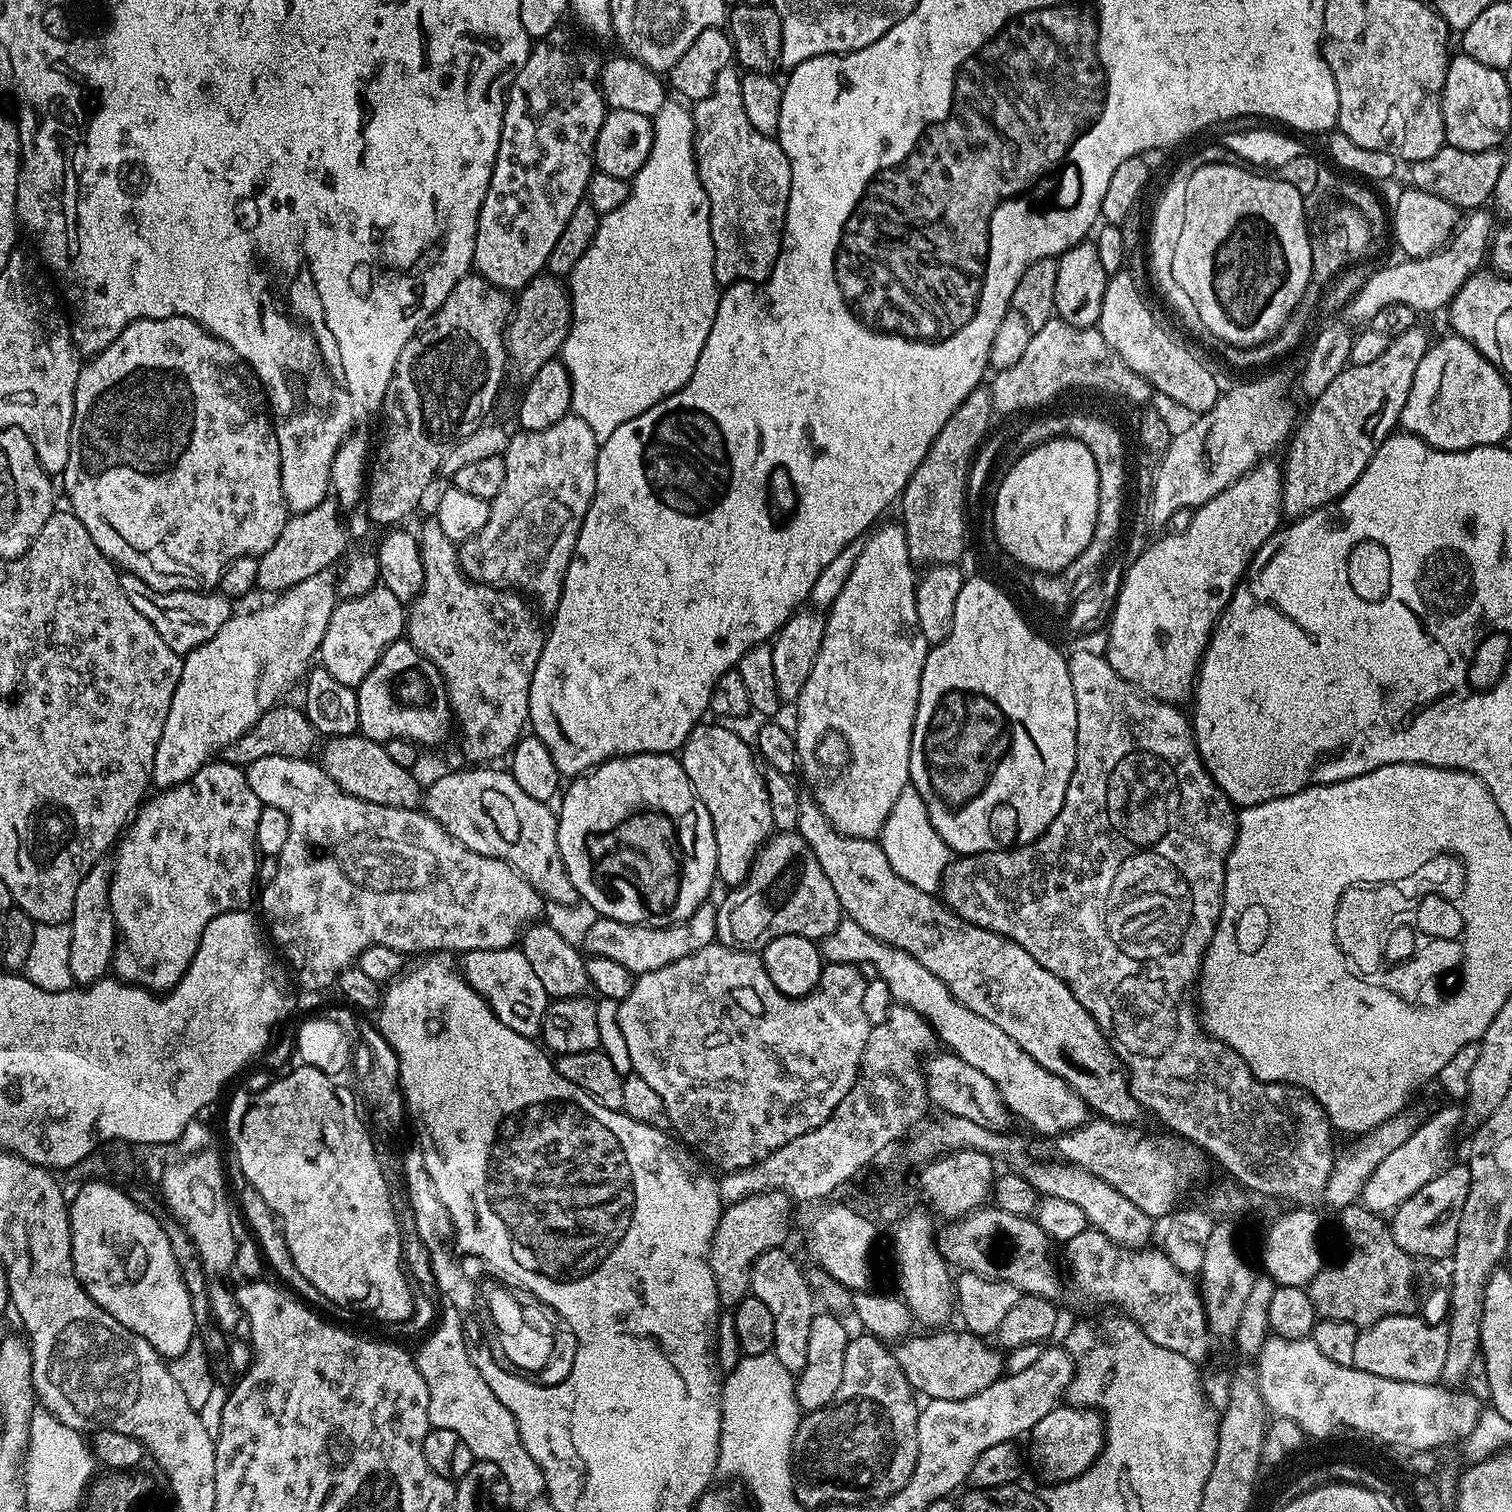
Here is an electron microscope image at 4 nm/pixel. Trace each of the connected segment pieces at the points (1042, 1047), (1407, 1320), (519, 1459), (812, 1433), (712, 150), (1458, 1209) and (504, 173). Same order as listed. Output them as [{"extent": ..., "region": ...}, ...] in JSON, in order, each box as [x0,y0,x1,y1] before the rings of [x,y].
[{"extent":[795,794,1142,1125],"region":[[[804,794],[800,796],[798,822],[795,831],[800,833],[802,839],[810,846],[810,850],[814,850],[818,862],[822,865],[822,870],[826,870],[826,878],[830,878],[830,886],[834,886],[834,894],[838,894],[840,911],[847,919],[858,922],[858,926],[862,926],[862,930],[866,930],[866,934],[874,934],[874,938],[878,938],[895,948],[903,948],[905,952],[910,953],[914,958],[918,958],[918,962],[922,962],[922,966],[926,966],[926,970],[930,970],[930,974],[937,976],[951,990],[952,997],[955,1000],[962,1002],[970,1010],[974,1010],[974,1014],[986,1018],[986,1022],[994,1022],[994,1026],[998,1026],[998,1030],[1003,1030],[1009,1038],[1014,1038],[1014,1042],[1018,1042],[1018,1046],[1022,1046],[1022,1050],[1026,1050],[1026,1054],[1030,1054],[1030,1058],[1034,1058],[1034,1062],[1038,1062],[1038,1066],[1050,1070],[1052,1074],[1058,1074],[1088,1103],[1089,1109],[1097,1117],[1104,1117],[1114,1123],[1127,1125],[1135,1125],[1139,1121],[1138,1118],[1142,1116],[1142,1109],[1139,1102],[1134,1098],[1132,1085],[1128,1083],[1128,1073],[1124,1065],[1120,1063],[1116,1056],[1116,1051],[1113,1050],[1108,1037],[1104,1035],[1104,1031],[1100,1029],[1096,1019],[1089,1014],[1086,1006],[1082,1006],[1082,1002],[1078,1002],[1078,998],[1074,998],[1074,994],[1065,980],[1058,978],[1050,970],[1046,970],[1046,966],[1039,964],[1034,958],[1034,954],[1030,954],[1021,944],[1014,942],[1009,936],[991,932],[989,928],[983,928],[977,924],[972,924],[969,920],[964,920],[957,912],[952,911],[947,904],[937,899],[933,893],[918,890],[918,886],[906,882],[906,878],[899,876],[894,870],[894,866],[890,866],[890,858],[886,858],[884,847],[875,839],[856,838],[837,832],[836,827],[828,821],[826,814],[812,799],[811,795]]]},{"extent":[1352,1314,1446,1384],"region":[[[1418,1314],[1387,1316],[1374,1322],[1369,1328],[1360,1329],[1358,1342],[1354,1345],[1352,1367],[1366,1370],[1366,1374],[1378,1374],[1378,1378],[1394,1378],[1398,1382],[1435,1384],[1442,1377],[1442,1366],[1446,1366],[1446,1334],[1444,1324],[1428,1324]]]},{"extent":[415,1306,546,1505],"region":[[[448,1306],[445,1309],[440,1325],[438,1320],[427,1333],[428,1341],[421,1346],[420,1352],[415,1353],[416,1365],[422,1378],[426,1378],[426,1390],[430,1394],[428,1423],[434,1428],[454,1430],[454,1434],[470,1446],[470,1454],[476,1460],[494,1462],[494,1466],[502,1470],[502,1478],[506,1478],[506,1486],[512,1491],[511,1503],[530,1505],[545,1495],[546,1478],[538,1462],[526,1454],[526,1446],[520,1444],[514,1414],[498,1402],[494,1390],[486,1386],[486,1378],[482,1378],[478,1366],[474,1366],[468,1353],[470,1344],[464,1334],[464,1317],[456,1308]]]},{"extent":[792,1335,921,1510],"region":[[[853,1335],[846,1346],[846,1362],[842,1365],[842,1386],[838,1386],[838,1394],[834,1394],[834,1398],[830,1398],[830,1402],[826,1406],[807,1413],[801,1419],[798,1430],[794,1434],[792,1475],[796,1481],[796,1497],[798,1502],[802,1502],[805,1509],[808,1510],[812,1510],[812,1508],[820,1510],[826,1504],[867,1504],[890,1498],[894,1494],[898,1494],[898,1490],[902,1490],[902,1486],[906,1486],[906,1482],[910,1482],[910,1478],[914,1474],[914,1466],[918,1462],[918,1418],[920,1417],[921,1405],[916,1404],[917,1393],[913,1391],[902,1367],[895,1360],[893,1349],[876,1336],[859,1335]]]},{"extent":[691,66,790,286],"region":[[[729,66],[718,70],[718,78],[714,78],[714,88],[710,90],[710,94],[695,101],[691,109],[692,121],[696,127],[698,178],[710,202],[714,274],[721,286],[736,284],[739,280],[748,280],[759,286],[767,280],[780,253],[786,206],[790,202],[790,162],[782,150],[779,139],[758,134],[754,126],[750,126],[750,118],[746,118],[746,106],[742,106],[740,78],[741,73],[735,67]]]},{"extent":[1390,1163,1470,1262],"region":[[[1449,1163],[1443,1172],[1426,1182],[1412,1197],[1406,1198],[1390,1216],[1394,1242],[1413,1258],[1425,1256],[1428,1262],[1440,1262],[1451,1257],[1454,1242],[1458,1238],[1458,1222],[1462,1218],[1462,1206],[1470,1194],[1470,1170],[1467,1163]]]},{"extent":[472,26,606,288],"region":[[[557,26],[550,30],[550,34],[539,37],[533,43],[526,66],[518,70],[504,101],[500,145],[490,186],[478,214],[472,259],[475,275],[495,288],[525,288],[535,276],[545,271],[550,250],[554,250],[554,242],[562,238],[562,230],[566,230],[570,214],[574,214],[576,207],[585,199],[588,180],[594,171],[592,151],[606,111],[604,95],[598,83],[602,60],[596,57],[590,45],[580,41],[574,29],[564,27]]]}]

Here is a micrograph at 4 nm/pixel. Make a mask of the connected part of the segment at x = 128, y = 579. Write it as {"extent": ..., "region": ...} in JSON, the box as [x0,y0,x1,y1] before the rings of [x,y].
{"extent":[120,571,234,654],"region":[[[126,571],[120,572],[120,585],[126,598],[130,598],[130,606],[134,606],[134,610],[138,610],[138,614],[142,614],[142,618],[146,618],[158,634],[162,634],[162,642],[166,642],[170,650],[181,654],[192,652],[202,646],[202,642],[214,638],[214,634],[218,634],[218,630],[222,630],[222,626],[234,615],[233,601],[216,590],[159,592],[146,586],[142,578]]]}

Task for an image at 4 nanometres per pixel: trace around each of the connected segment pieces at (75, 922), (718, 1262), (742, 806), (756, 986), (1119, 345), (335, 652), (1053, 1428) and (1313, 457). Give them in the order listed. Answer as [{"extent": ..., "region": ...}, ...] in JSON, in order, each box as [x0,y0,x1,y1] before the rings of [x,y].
[{"extent":[70,862,118,986],"region":[[[101,862],[93,866],[78,882],[78,891],[74,893],[74,910],[70,921],[70,974],[77,985],[87,986],[96,980],[105,979],[114,964],[114,953],[118,947],[118,933],[114,914],[110,910],[110,886],[108,881],[112,878],[112,864]]]},{"extent":[708,1191,794,1309],"region":[[[766,1191],[757,1196],[747,1196],[736,1204],[729,1204],[720,1213],[720,1221],[714,1230],[712,1245],[708,1251],[708,1265],[718,1286],[718,1298],[725,1309],[736,1305],[749,1295],[752,1283],[752,1264],[766,1250],[781,1247],[792,1224],[794,1201],[784,1192]]]},{"extent":[678,722,774,886],"region":[[[701,722],[679,749],[678,759],[686,770],[686,778],[694,786],[698,798],[710,814],[716,843],[716,875],[719,883],[739,886],[748,878],[748,872],[760,849],[774,832],[774,817],[764,773],[758,763],[753,745],[720,722]]]},{"extent":[615,942,870,1173],"region":[[[714,942],[694,954],[686,954],[686,958],[678,958],[678,962],[670,962],[670,966],[662,966],[662,970],[639,973],[632,981],[630,994],[626,994],[626,998],[615,1005],[616,1024],[620,1027],[628,1060],[632,1063],[631,1071],[637,1072],[662,1097],[671,1131],[713,1169],[720,1168],[721,1173],[737,1172],[762,1162],[774,1154],[774,1150],[786,1146],[786,1142],[794,1142],[794,1138],[802,1138],[802,1134],[822,1126],[822,1122],[834,1114],[838,1102],[850,1094],[860,1075],[862,1050],[866,1050],[870,1031],[865,1011],[862,1010],[865,991],[866,979],[857,965],[825,963],[820,970],[820,980],[812,992],[804,996],[784,996],[774,986],[774,982],[770,982],[770,974],[766,974],[764,958],[759,951],[744,952],[741,948],[727,948],[722,943]]]},{"extent":[1098,270,1222,414],"region":[[[1121,270],[1109,275],[1106,294],[1102,298],[1102,314],[1098,325],[1102,338],[1134,370],[1134,374],[1142,374],[1146,382],[1152,385],[1168,400],[1173,400],[1180,408],[1191,414],[1208,412],[1216,405],[1220,397],[1222,385],[1212,377],[1212,372],[1187,348],[1179,344],[1162,325],[1156,321],[1154,313],[1148,309],[1140,288],[1128,270]]]},{"extent":[318,586,406,689],"region":[[[383,586],[371,588],[358,598],[340,600],[330,614],[326,634],[318,649],[319,667],[325,668],[342,686],[356,689],[374,670],[382,654],[395,640],[401,639],[406,632],[406,608],[390,590]]]},{"extent":[1026,1406,1104,1485],"region":[[[1057,1406],[1032,1427],[1027,1440],[1026,1456],[1031,1467],[1033,1464],[1049,1485],[1061,1484],[1063,1480],[1081,1476],[1100,1457],[1104,1448],[1104,1418],[1095,1408]]]},{"extent":[1280,326,1430,518],"region":[[[1417,326],[1406,330],[1406,334],[1391,337],[1388,349],[1367,366],[1349,364],[1338,374],[1338,378],[1334,378],[1334,382],[1330,382],[1330,386],[1326,386],[1326,390],[1322,390],[1322,394],[1318,394],[1311,401],[1312,409],[1305,420],[1303,417],[1299,421],[1287,445],[1288,453],[1285,454],[1284,460],[1282,459],[1284,485],[1280,506],[1285,517],[1303,518],[1316,508],[1322,508],[1337,500],[1342,493],[1350,490],[1350,486],[1354,486],[1362,470],[1366,470],[1370,458],[1374,458],[1378,446],[1387,436],[1392,435],[1410,398],[1410,386],[1414,386],[1418,362],[1422,362],[1430,347],[1430,339],[1428,340],[1422,328]]]}]

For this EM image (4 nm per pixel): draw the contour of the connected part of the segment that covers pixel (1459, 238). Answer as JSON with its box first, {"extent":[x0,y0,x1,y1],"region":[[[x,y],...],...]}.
{"extent":[1348,210,1494,326],"region":[[[1472,210],[1461,219],[1453,237],[1447,245],[1440,251],[1421,256],[1419,258],[1401,259],[1401,264],[1388,264],[1385,268],[1380,268],[1377,272],[1372,272],[1364,280],[1364,285],[1360,288],[1360,293],[1348,304],[1348,316],[1356,326],[1367,325],[1378,314],[1378,310],[1383,310],[1385,306],[1394,306],[1394,302],[1402,302],[1402,306],[1410,306],[1417,314],[1424,312],[1436,312],[1447,309],[1452,303],[1453,297],[1458,294],[1458,290],[1467,282],[1473,273],[1481,271],[1483,262],[1490,252],[1490,241],[1494,235],[1494,223],[1492,224],[1493,213],[1488,210]]]}

